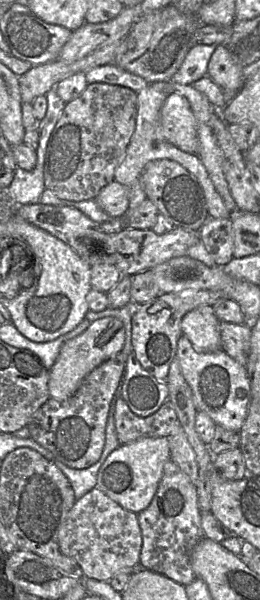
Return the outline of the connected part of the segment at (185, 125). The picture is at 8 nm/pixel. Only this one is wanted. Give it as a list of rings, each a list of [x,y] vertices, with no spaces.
[[[172,93],[165,100],[160,112],[160,139],[184,152],[197,154],[197,121],[184,96]]]

